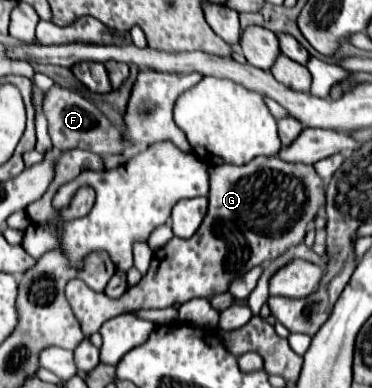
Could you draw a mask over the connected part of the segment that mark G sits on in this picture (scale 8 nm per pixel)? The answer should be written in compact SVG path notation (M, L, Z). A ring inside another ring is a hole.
M258 156L258 160L244 164L242 168L234 168L230 164L222 166L210 166L210 206L208 214L202 220L196 234L188 240L174 238L170 244L154 252L154 260L150 264L150 272L136 284L134 288L128 288L126 294L118 300L108 298L106 294L98 294L90 290L82 280L70 280L66 286L68 302L78 316L82 324L82 332L86 336L92 336L100 330L100 326L124 312L136 312L136 310L152 310L152 308L170 308L174 304L184 304L192 298L210 298L214 294L228 292L230 284L244 276L254 266L260 266L262 262L270 262L278 258L282 252L286 252L292 246L298 246L304 242L308 224L318 216L318 210L326 204L326 184L310 164L292 164L280 158L272 156Z

